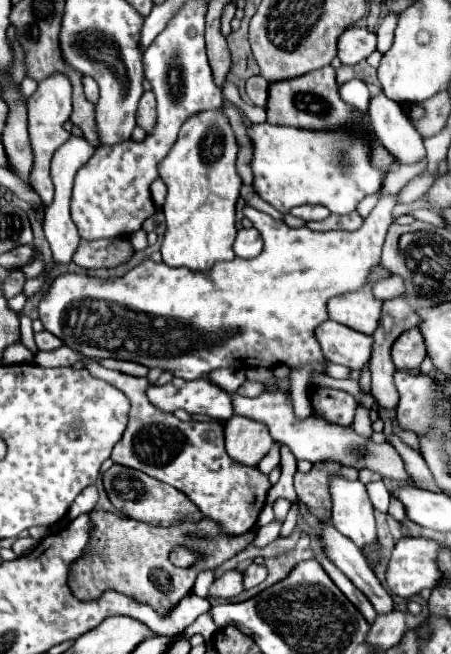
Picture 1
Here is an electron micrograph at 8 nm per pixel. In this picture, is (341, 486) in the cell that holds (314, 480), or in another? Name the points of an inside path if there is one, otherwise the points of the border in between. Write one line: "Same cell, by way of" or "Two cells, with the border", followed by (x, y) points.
Two cells, with the border (330, 512), (332, 510), (332, 501), (329, 491), (330, 474), (341, 474), (342, 476), (352, 478), (352, 480), (358, 478)

